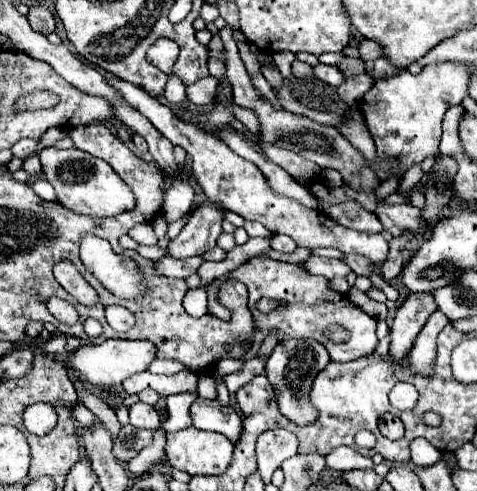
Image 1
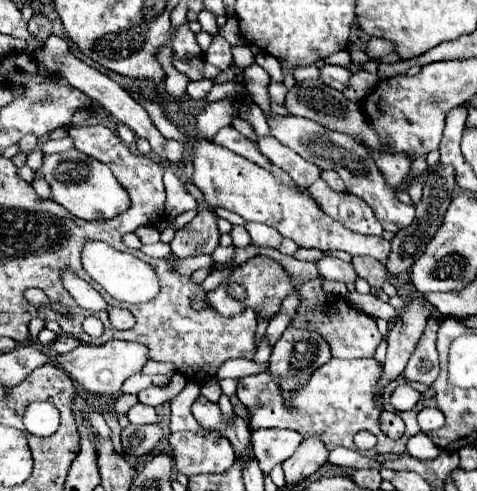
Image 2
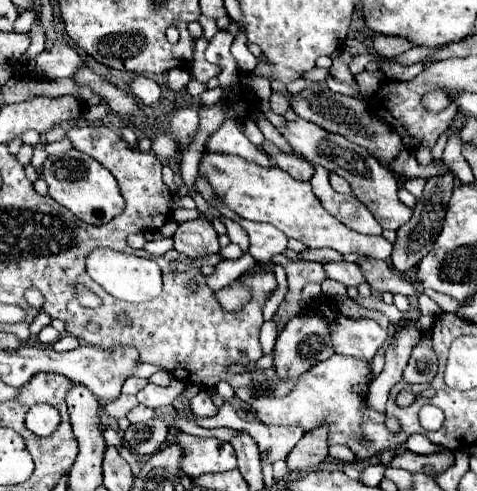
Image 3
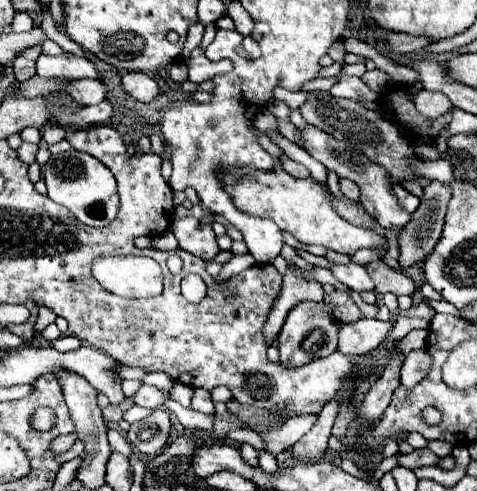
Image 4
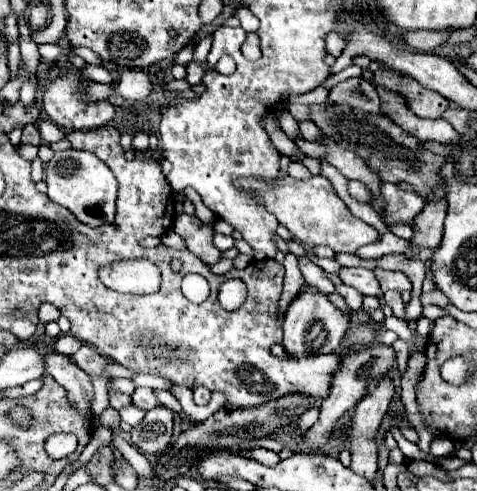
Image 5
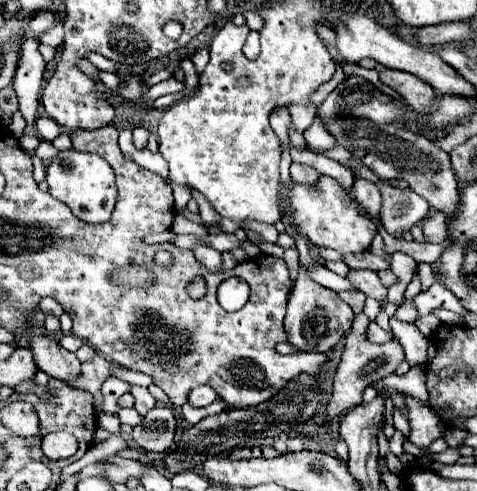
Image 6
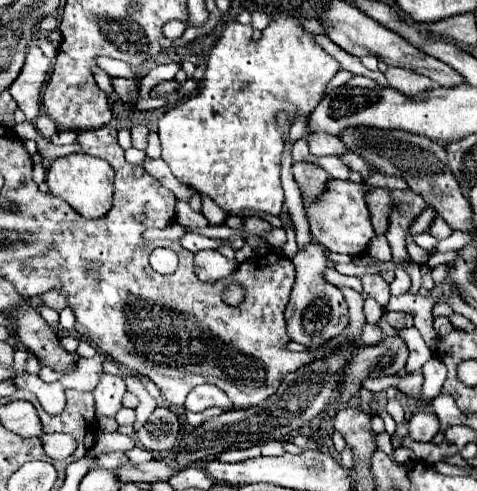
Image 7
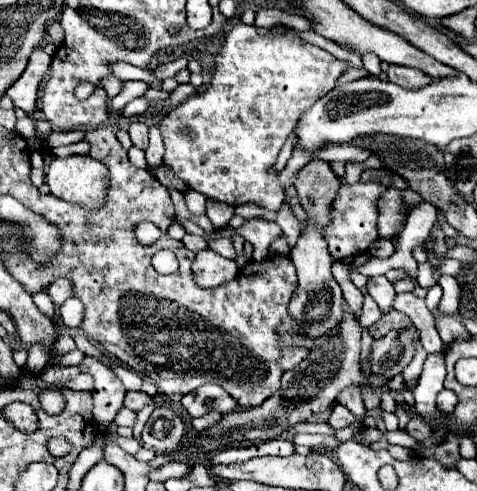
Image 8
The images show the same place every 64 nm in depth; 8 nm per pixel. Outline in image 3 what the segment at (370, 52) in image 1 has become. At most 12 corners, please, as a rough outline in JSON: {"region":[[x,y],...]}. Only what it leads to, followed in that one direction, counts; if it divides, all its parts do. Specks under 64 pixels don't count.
{"region":[[376,36],[374,52],[384,58],[398,56],[412,42],[396,36]]}

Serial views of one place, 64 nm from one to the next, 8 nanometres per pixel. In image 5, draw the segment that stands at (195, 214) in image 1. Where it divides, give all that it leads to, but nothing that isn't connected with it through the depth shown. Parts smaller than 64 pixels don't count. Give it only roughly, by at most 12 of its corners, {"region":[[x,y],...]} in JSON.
{"region":[[182,212],[174,232],[204,264],[220,260],[212,242],[214,230]]}

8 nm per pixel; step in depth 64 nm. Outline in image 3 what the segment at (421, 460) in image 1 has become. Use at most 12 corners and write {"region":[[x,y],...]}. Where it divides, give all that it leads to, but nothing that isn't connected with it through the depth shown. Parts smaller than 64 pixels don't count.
{"region":[[410,436],[406,448],[414,454],[436,454],[438,446],[426,436]]}

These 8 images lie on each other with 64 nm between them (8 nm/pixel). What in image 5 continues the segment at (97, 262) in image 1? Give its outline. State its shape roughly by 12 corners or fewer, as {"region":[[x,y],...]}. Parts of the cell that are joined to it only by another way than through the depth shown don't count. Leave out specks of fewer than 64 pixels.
{"region":[[120,260],[100,268],[106,288],[124,294],[160,290],[150,260]]}

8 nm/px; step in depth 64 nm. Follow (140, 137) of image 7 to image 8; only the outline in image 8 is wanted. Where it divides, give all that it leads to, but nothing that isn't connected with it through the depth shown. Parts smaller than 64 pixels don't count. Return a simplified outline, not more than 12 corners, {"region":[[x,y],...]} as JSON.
{"region":[[132,122],[128,132],[140,150],[148,146],[148,126]]}

